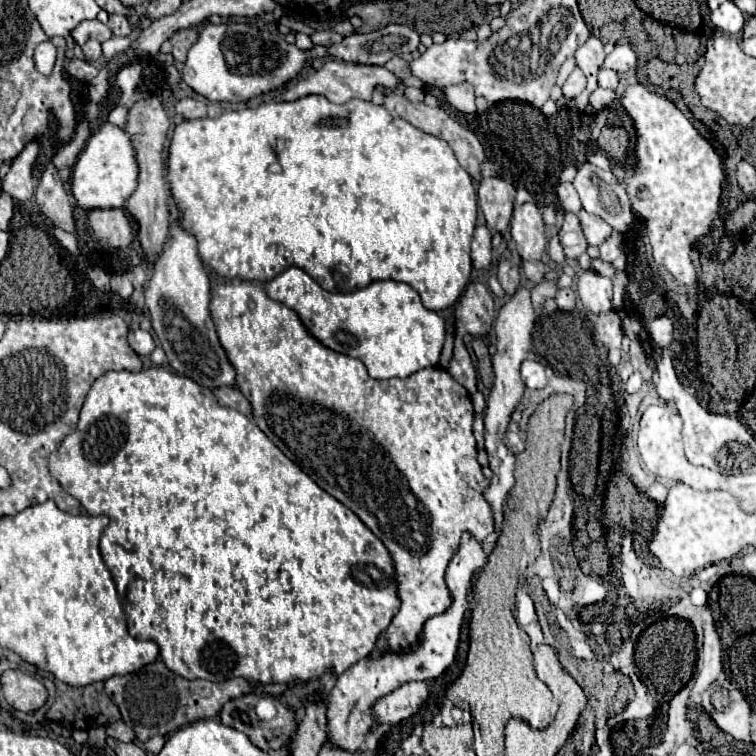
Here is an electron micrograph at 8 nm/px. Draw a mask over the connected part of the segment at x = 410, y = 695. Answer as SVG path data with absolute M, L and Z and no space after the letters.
M411 681L401 685L399 689L391 691L389 695L377 699L375 703L375 721L395 725L403 719L413 717L419 707L429 697L429 683L427 681Z

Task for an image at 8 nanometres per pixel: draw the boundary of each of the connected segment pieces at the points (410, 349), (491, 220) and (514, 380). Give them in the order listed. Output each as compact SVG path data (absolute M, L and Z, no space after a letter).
M287 267L265 283L273 301L291 307L305 329L325 347L361 359L373 379L409 377L419 369L439 363L445 341L445 321L423 307L417 291L397 281L373 281L353 293L329 293L303 269Z
M485 177L479 183L479 207L485 215L487 227L497 233L505 233L513 211L515 187L501 177Z
M517 289L517 293L501 307L497 321L495 321L495 333L497 333L497 353L493 355L493 371L495 371L495 383L491 387L487 409L485 409L485 449L489 455L489 467L493 469L491 487L485 489L485 497L493 507L493 513L497 515L501 511L501 505L505 503L505 497L509 489L515 485L513 479L513 467L515 467L515 455L505 447L503 437L511 421L511 413L515 411L517 403L523 397L525 383L519 377L519 367L531 353L531 331L535 323L535 313L531 305L531 291L529 289Z

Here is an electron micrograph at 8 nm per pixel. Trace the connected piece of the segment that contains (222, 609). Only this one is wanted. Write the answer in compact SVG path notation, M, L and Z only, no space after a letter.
M149 367L137 373L109 371L99 377L85 399L75 433L49 455L49 471L89 515L109 517L99 549L115 581L129 633L135 639L155 641L159 645L161 661L185 679L223 681L229 677L243 677L257 683L295 683L319 679L325 671L341 675L375 649L377 637L391 623L395 609L399 609L391 555L381 539L377 539L351 509L323 491L289 457L285 457L285 453L251 419L235 409L221 407L209 389L171 369Z

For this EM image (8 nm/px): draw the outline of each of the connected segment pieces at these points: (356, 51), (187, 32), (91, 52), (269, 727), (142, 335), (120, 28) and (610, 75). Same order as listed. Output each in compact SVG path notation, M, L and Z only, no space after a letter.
M387 25L379 31L343 37L341 43L329 45L327 55L349 63L385 65L393 55L411 53L419 45L419 33L407 25Z
M181 29L171 37L171 45L173 45L171 53L177 63L185 63L185 55L197 37L199 37L197 29Z
M89 39L85 45L83 45L83 53L87 55L89 61L97 61L101 57L101 43L95 41L95 39Z
M247 693L239 699L227 701L219 713L221 723L245 733L251 739L251 743L263 751L269 751L269 749L279 751L283 745L289 743L289 739L297 729L295 713L275 699L277 715L271 721L261 721L255 713L253 701L257 703L255 693Z
M131 329L129 331L129 345L137 355L151 355L151 351L155 349L155 341L151 337L151 333L143 331L143 329Z
M119 13L109 15L107 25L109 25L109 29L113 31L113 35L117 35L117 37L127 37L127 35L131 35L131 23L129 23L129 19L127 19L125 15L119 15Z
M603 69L599 71L599 87L605 87L605 89L615 89L617 83L619 83L619 77L615 71L609 71L609 69Z

